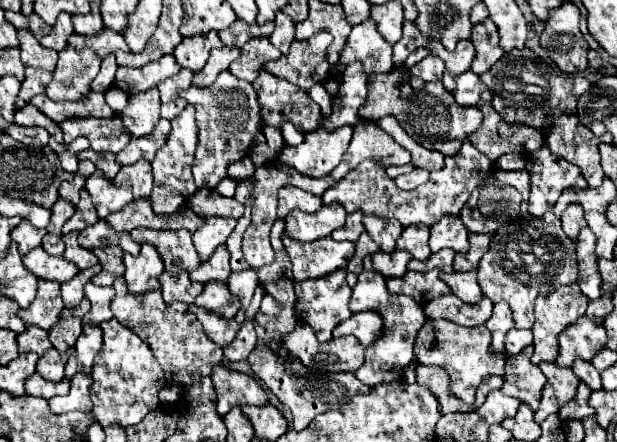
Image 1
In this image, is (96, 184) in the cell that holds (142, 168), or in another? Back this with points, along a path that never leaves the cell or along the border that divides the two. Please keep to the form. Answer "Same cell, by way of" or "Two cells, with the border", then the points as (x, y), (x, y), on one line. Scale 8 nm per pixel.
Two cells, with the border (113, 180), (113, 183), (115, 185), (130, 185), (130, 192), (132, 192), (134, 200)

